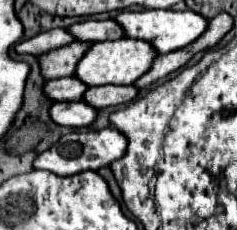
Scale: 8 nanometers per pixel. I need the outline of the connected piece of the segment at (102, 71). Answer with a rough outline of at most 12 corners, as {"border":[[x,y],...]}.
{"border":[[145,40],[97,42],[77,64],[87,86],[133,84],[157,52]]}

